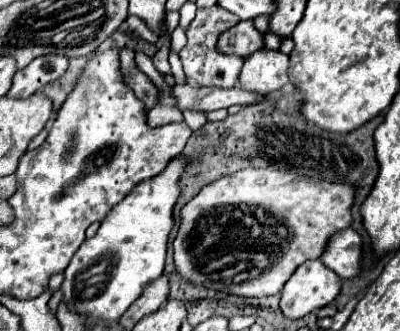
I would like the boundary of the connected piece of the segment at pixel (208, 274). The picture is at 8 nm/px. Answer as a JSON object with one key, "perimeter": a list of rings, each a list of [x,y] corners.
{"perimeter":[[[242,169],[206,185],[182,211],[182,223],[174,239],[176,271],[196,283],[216,291],[228,291],[244,297],[266,297],[282,291],[284,283],[308,259],[318,259],[326,249],[330,237],[338,229],[352,223],[350,207],[354,203],[354,189],[346,183],[310,181],[310,177],[296,177],[278,169]]]}

